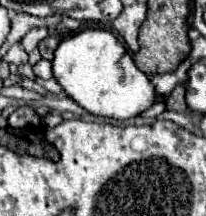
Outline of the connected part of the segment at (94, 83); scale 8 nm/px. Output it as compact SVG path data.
M88 28L64 38L54 52L54 78L64 92L90 114L114 120L140 116L156 102L156 90L150 78L140 72L124 44L108 30Z

